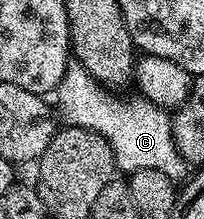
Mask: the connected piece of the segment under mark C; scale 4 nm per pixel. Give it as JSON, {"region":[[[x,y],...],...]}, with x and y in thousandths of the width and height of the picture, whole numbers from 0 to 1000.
{"region":[[[343,288],[319,311],[309,361],[279,384],[270,411],[275,443],[279,479],[270,461],[270,498],[289,521],[294,548],[324,575],[426,584],[495,616],[539,658],[544,689],[559,708],[559,744],[593,790],[603,781],[598,795],[627,799],[662,781],[701,781],[706,772],[799,781],[799,799],[833,808],[853,836],[882,831],[912,804],[907,772],[917,776],[917,740],[868,703],[833,521],[760,470],[740,470],[725,452],[686,434],[652,434],[637,461],[588,461],[574,447],[588,438],[520,416],[402,297],[373,288]]]}

